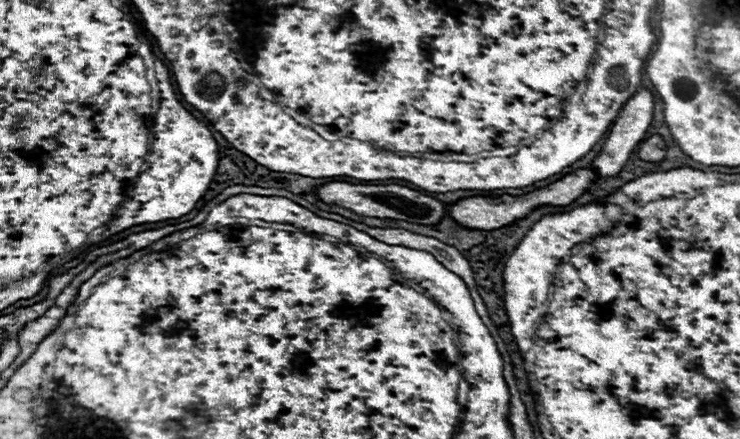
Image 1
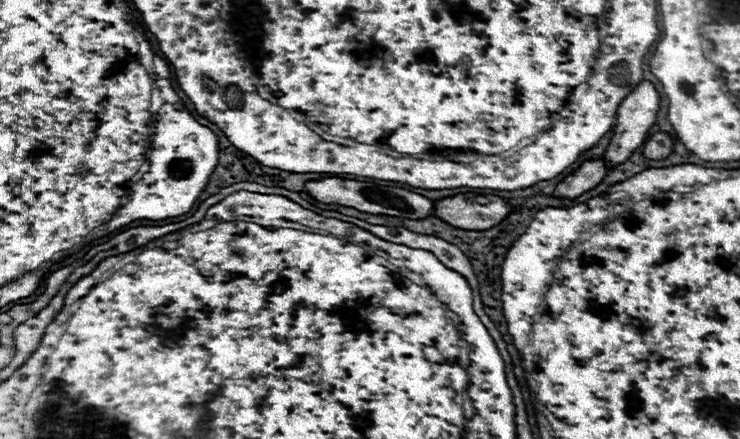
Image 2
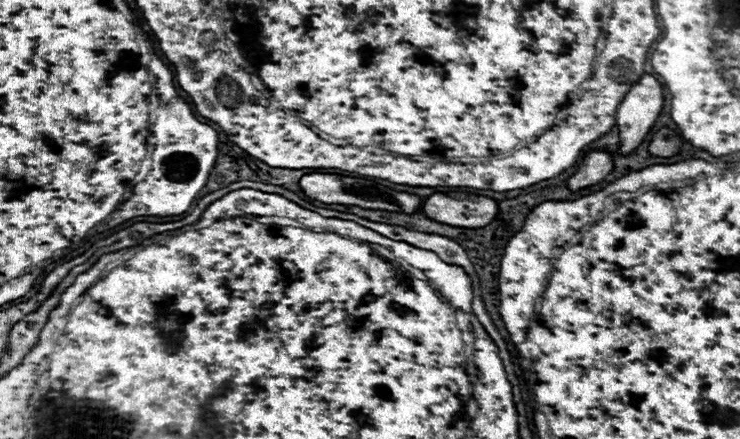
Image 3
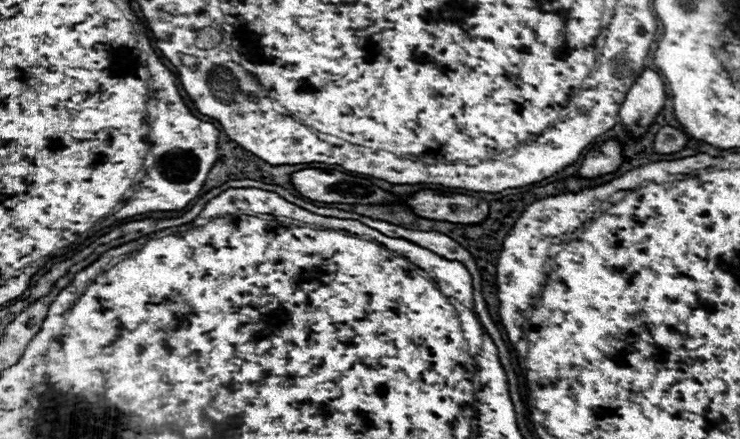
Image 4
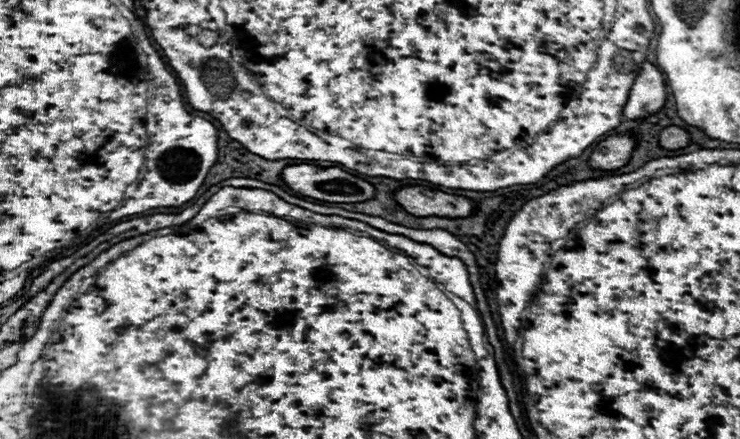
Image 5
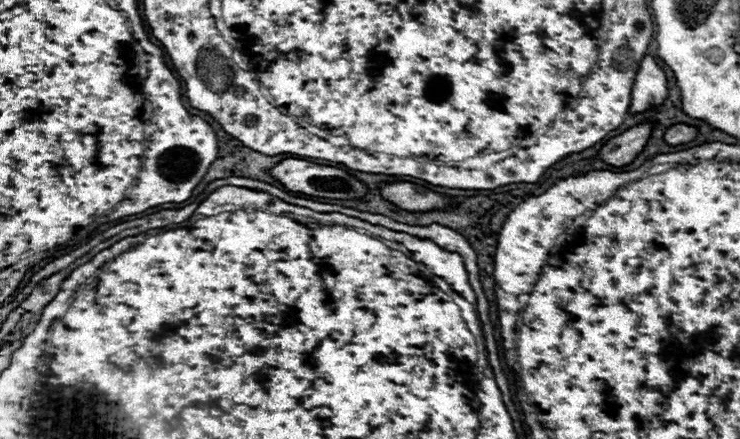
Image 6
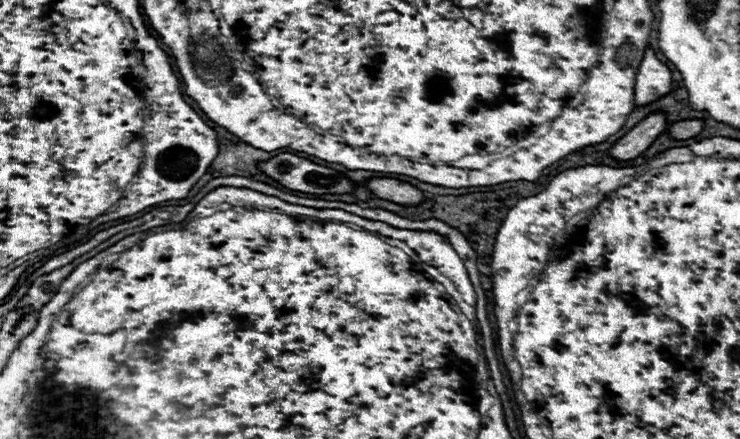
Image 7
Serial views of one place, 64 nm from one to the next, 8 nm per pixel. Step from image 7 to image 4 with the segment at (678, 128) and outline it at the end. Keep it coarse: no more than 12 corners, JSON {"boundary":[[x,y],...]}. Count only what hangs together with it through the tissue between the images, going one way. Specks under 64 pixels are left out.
{"boundary":[[672,126],[660,128],[654,140],[658,154],[672,154],[686,146],[688,136]]}

